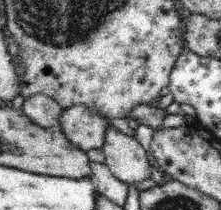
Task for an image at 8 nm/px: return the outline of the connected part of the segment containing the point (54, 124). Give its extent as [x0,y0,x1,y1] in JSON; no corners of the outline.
[20,94,63,129]

